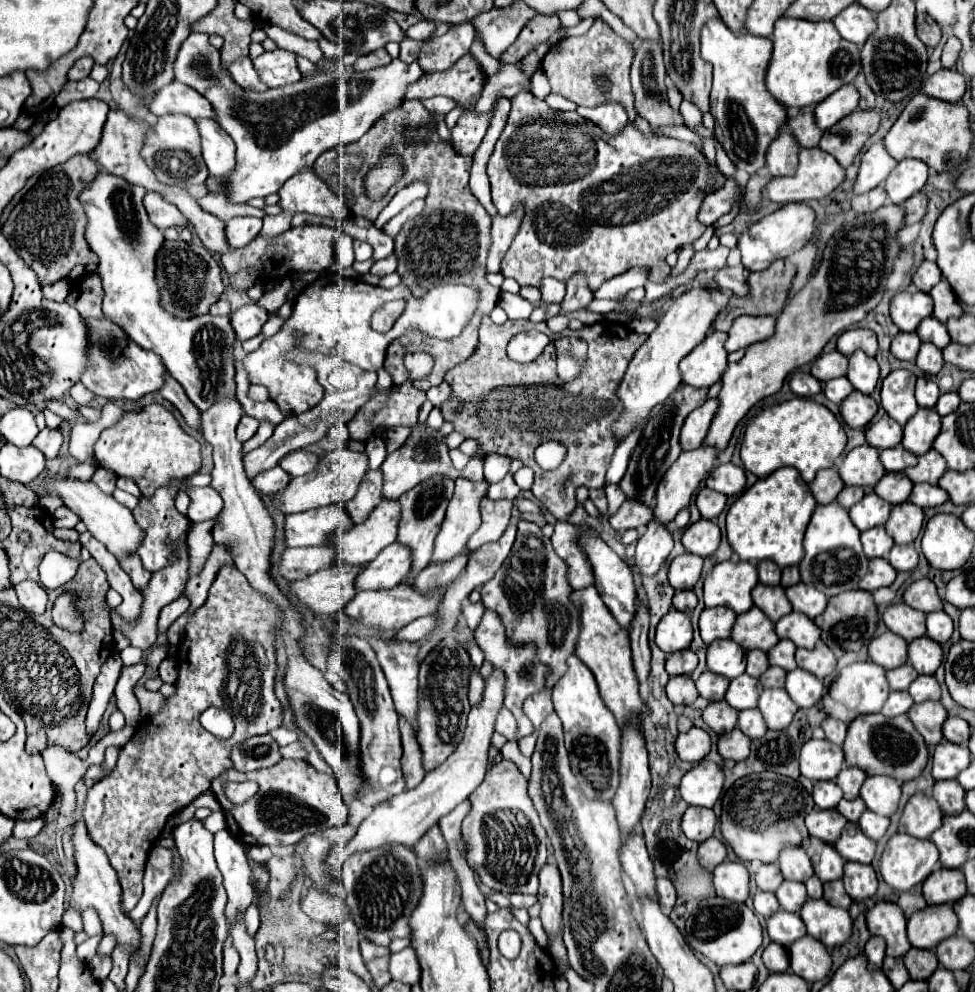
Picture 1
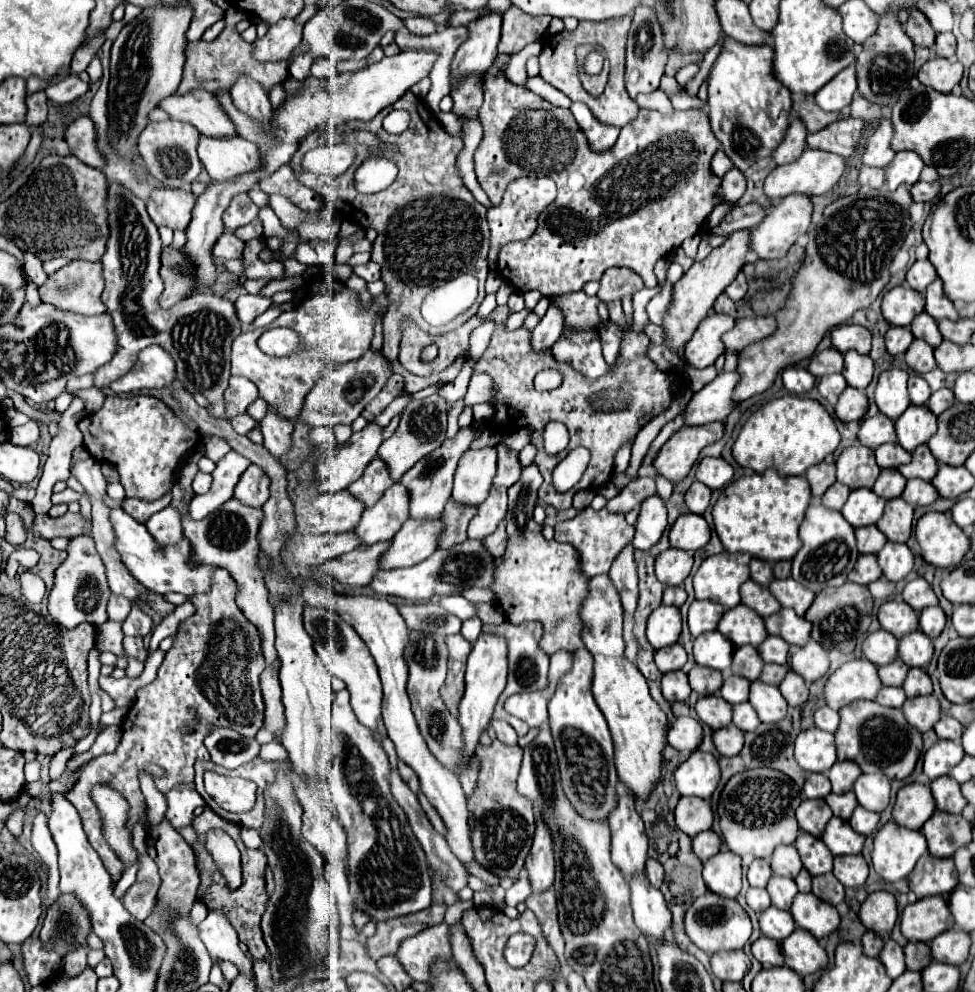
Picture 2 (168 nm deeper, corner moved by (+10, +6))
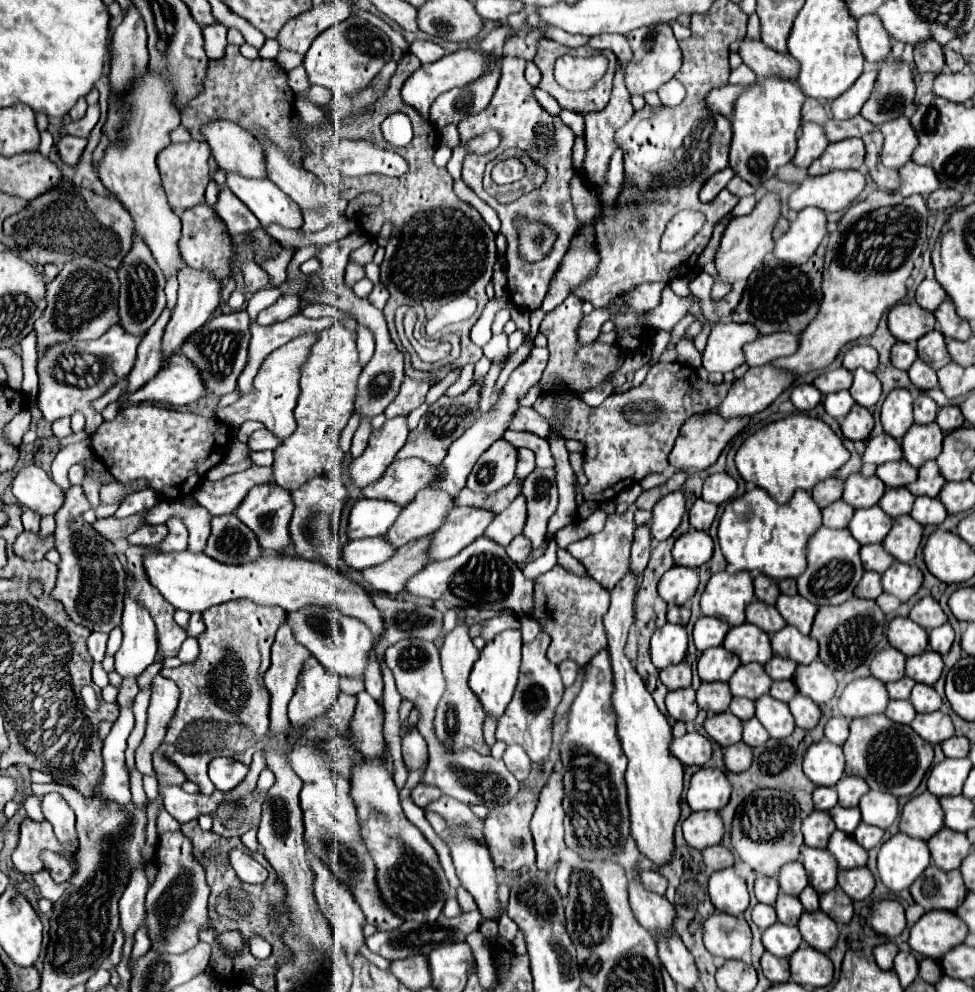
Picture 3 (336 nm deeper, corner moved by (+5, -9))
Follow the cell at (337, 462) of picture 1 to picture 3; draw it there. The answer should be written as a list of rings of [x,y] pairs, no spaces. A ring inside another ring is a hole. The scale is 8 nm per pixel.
[[[396,416],[384,422],[382,428],[374,430],[370,434],[368,446],[364,454],[350,462],[348,478],[354,482],[354,486],[368,486],[374,480],[378,480],[386,468],[394,462],[396,454],[404,446],[408,438],[408,418]]]

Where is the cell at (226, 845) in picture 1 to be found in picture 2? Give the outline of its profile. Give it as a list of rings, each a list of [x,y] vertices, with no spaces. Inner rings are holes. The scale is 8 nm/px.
[[[211,909],[205,921],[201,921],[201,939],[213,959],[227,959],[235,963],[239,971],[251,973],[251,959],[239,949],[237,931],[223,911]]]

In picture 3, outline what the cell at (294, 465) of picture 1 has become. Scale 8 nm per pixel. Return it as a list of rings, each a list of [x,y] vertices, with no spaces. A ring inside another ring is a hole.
[[[306,332],[306,334],[300,334],[298,338],[290,340],[288,344],[276,348],[274,352],[270,352],[270,356],[266,356],[266,360],[262,362],[262,366],[252,382],[252,390],[248,394],[244,394],[240,400],[236,400],[234,404],[218,408],[216,416],[222,422],[226,422],[228,426],[240,426],[246,420],[260,420],[260,422],[264,422],[264,426],[270,432],[274,432],[278,438],[286,440],[296,428],[292,410],[294,410],[298,394],[300,394],[300,388],[298,388],[300,368],[304,366],[316,338],[318,338],[316,332]]]

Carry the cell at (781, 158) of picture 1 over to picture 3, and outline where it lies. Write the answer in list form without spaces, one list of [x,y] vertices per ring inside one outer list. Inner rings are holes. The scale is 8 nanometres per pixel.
[[[804,122],[800,138],[798,138],[798,152],[794,156],[794,164],[806,170],[816,158],[822,156],[826,146],[828,146],[828,138],[822,124]]]

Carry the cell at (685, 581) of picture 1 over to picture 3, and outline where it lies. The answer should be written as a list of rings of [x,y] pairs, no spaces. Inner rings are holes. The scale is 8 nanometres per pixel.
[[[672,566],[660,580],[658,592],[668,604],[684,606],[698,588],[698,572],[686,566]]]

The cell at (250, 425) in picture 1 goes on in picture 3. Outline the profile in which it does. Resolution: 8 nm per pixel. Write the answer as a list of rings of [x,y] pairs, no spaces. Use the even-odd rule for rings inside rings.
[[[266,428],[256,430],[248,438],[248,448],[250,450],[276,450],[280,444],[282,444],[282,440],[276,434],[272,434],[270,430],[266,430]]]

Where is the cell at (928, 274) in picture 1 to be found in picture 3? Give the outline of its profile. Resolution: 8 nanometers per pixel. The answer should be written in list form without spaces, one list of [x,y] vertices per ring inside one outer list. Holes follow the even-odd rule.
[[[926,278],[916,290],[916,302],[928,312],[934,312],[946,298],[946,290],[934,278]]]

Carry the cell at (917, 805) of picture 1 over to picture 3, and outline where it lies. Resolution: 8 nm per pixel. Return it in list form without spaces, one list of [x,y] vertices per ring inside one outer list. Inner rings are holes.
[[[924,792],[906,802],[900,816],[900,832],[912,838],[930,840],[942,826],[944,826],[944,812],[934,794]]]

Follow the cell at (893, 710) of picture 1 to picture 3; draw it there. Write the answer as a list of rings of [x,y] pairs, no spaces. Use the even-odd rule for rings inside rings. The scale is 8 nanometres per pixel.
[[[890,700],[884,714],[898,724],[910,724],[916,716],[916,710],[908,700]]]

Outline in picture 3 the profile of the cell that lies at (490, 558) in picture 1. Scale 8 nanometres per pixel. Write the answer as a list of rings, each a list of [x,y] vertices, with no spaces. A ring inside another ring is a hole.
[[[516,536],[508,546],[506,546],[506,552],[508,552],[508,556],[516,562],[516,564],[520,564],[520,562],[524,562],[528,556],[530,556],[530,552],[532,552],[532,542],[526,538],[526,536]]]

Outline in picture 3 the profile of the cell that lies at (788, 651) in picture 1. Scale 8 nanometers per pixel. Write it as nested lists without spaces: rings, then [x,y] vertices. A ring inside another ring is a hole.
[[[772,656],[770,662],[766,662],[766,672],[772,680],[790,680],[794,676],[798,664],[794,664],[792,660],[782,660],[780,656]]]

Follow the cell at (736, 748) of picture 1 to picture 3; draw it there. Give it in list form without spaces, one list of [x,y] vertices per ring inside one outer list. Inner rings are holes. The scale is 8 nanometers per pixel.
[[[738,742],[738,744],[732,744],[724,750],[724,766],[734,772],[734,774],[740,774],[740,772],[746,772],[752,764],[752,748],[744,742]]]

